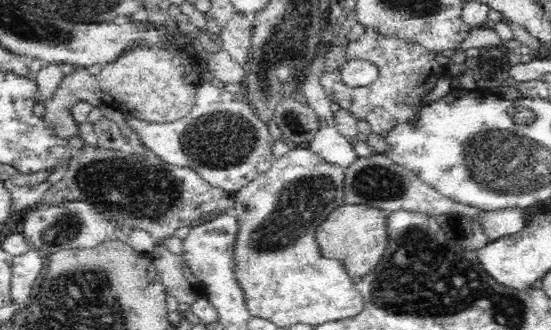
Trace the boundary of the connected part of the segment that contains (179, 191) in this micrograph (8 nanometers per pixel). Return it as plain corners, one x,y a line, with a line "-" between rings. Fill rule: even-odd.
84,145
71,157
68,169
60,181
48,185
39,205
57,204
61,201
86,200
96,204
100,212
106,213
116,226
128,225
130,229
144,230
152,235
153,239
165,239
174,236
182,226
196,225
200,218
207,220
210,215
232,209
235,193
210,185
195,169
188,166
179,166
162,160
154,152
144,155
134,154
132,151
115,150
104,146

